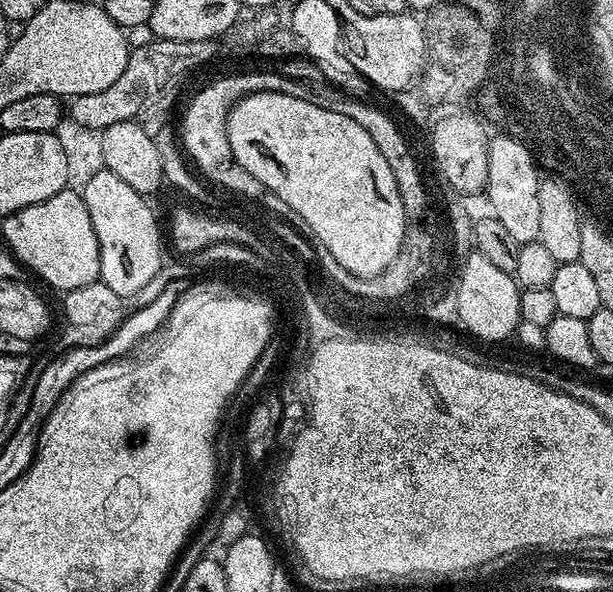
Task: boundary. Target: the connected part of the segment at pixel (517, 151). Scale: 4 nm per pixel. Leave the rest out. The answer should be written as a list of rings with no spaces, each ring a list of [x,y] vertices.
[[[499,134],[496,140],[494,137],[488,143],[487,157],[489,170],[485,195],[491,203],[490,215],[499,220],[501,226],[505,226],[505,230],[509,230],[510,236],[519,245],[527,244],[530,240],[538,240],[541,230],[541,205],[537,202],[537,190],[541,172],[537,167],[537,160],[532,149],[514,136]]]

